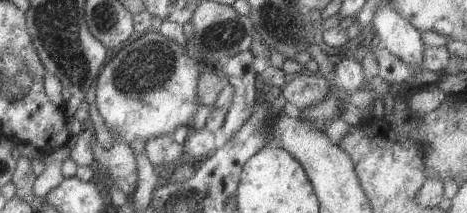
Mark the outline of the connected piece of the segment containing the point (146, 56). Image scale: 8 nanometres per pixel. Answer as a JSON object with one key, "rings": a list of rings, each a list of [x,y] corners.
{"rings":[[[150,32],[135,36],[105,65],[97,83],[97,108],[104,121],[105,127],[120,139],[114,142],[132,143],[140,139],[147,143],[150,138],[171,134],[177,125],[192,126],[192,117],[196,111],[196,77],[198,65],[192,61],[182,45],[176,45],[174,40],[168,39],[163,33]]]}

